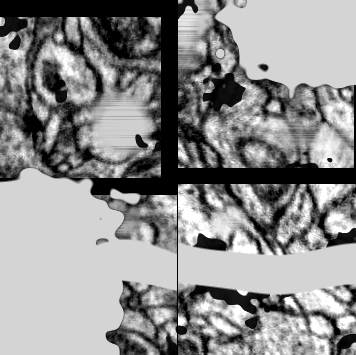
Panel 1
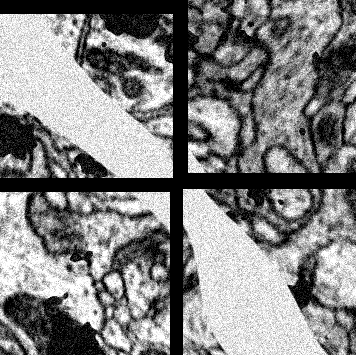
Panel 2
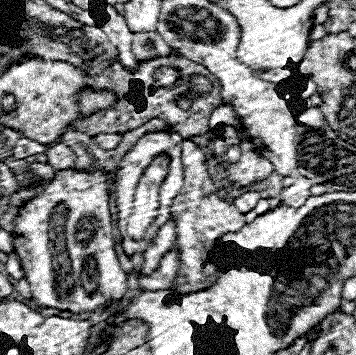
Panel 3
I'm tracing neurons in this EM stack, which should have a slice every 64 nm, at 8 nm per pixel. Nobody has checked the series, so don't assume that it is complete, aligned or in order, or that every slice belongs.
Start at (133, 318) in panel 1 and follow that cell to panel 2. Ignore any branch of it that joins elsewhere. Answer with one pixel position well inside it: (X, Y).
(114, 335)

